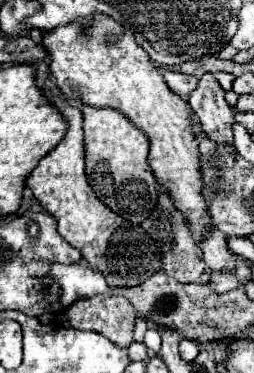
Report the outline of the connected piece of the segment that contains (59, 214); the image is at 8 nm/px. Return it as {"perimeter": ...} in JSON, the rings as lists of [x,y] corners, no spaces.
{"perimeter":[[[44,88],[44,96],[64,116],[68,130],[64,138],[60,140],[60,144],[54,150],[50,150],[38,162],[38,166],[30,172],[30,176],[26,178],[28,188],[32,190],[36,200],[42,204],[42,208],[56,218],[60,236],[66,242],[70,242],[74,248],[78,248],[82,256],[86,258],[88,266],[102,272],[110,286],[132,286],[132,284],[140,284],[148,280],[152,272],[162,270],[160,254],[154,248],[152,238],[142,230],[142,226],[136,226],[120,218],[106,204],[100,204],[100,200],[96,200],[96,194],[86,180],[84,132],[82,132],[80,108],[70,106],[60,96],[54,96],[52,90],[48,88]]]}

